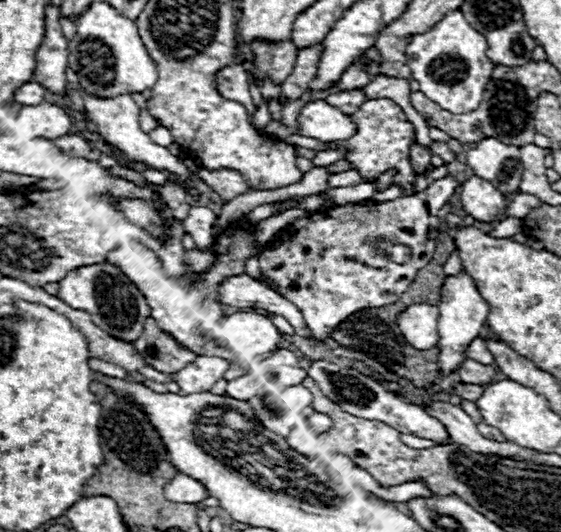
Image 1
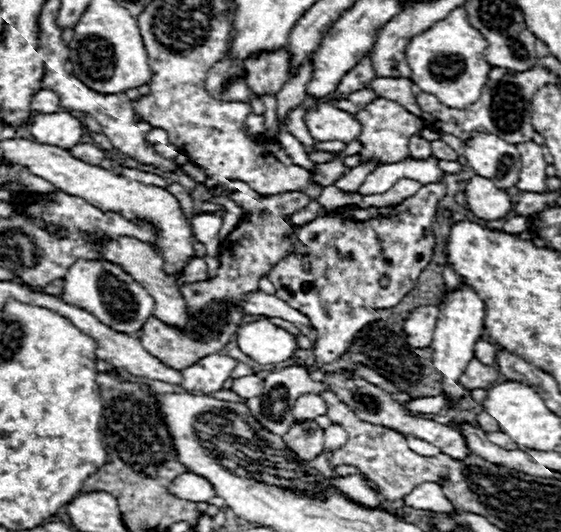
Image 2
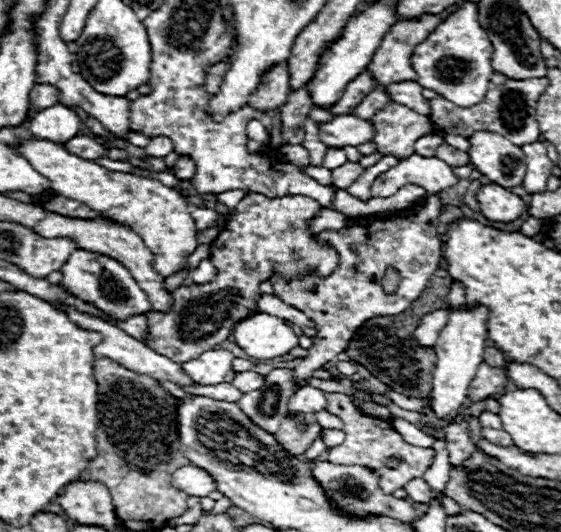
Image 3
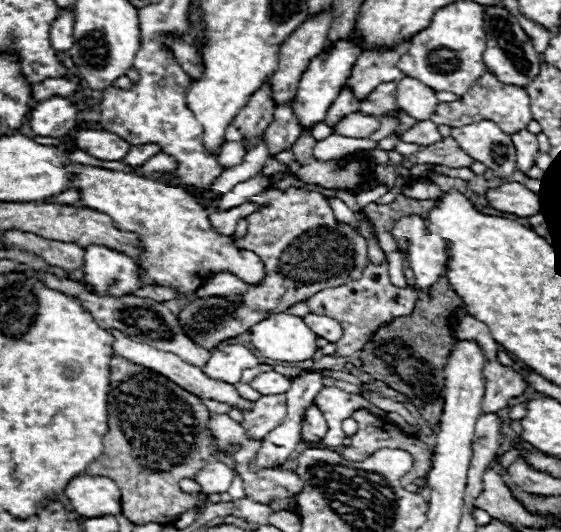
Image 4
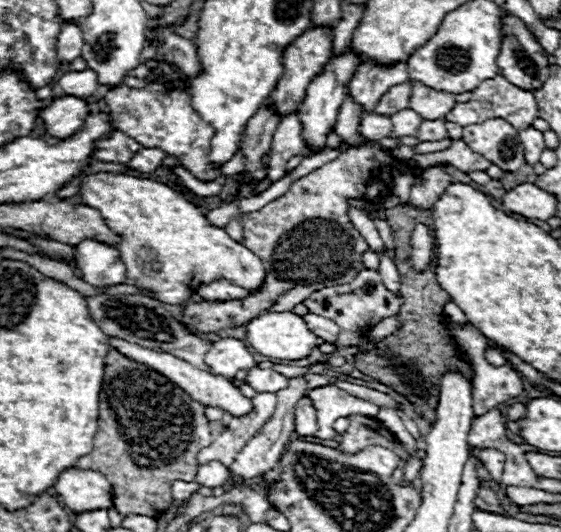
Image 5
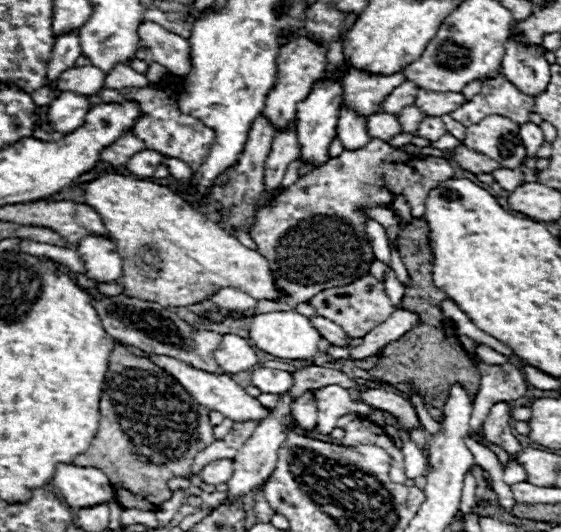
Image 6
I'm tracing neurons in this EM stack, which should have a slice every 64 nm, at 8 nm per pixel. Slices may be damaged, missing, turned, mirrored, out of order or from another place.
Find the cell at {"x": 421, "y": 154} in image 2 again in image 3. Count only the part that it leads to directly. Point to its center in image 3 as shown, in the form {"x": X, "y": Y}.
{"x": 426, "y": 146}

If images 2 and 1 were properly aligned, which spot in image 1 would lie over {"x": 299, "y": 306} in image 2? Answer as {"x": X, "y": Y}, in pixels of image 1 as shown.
{"x": 290, "y": 296}

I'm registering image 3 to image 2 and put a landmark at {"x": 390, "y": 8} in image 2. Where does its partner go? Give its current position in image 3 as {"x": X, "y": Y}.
{"x": 395, "y": 13}

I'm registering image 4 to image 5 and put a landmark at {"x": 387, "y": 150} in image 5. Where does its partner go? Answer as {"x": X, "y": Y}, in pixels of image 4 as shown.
{"x": 378, "y": 148}

